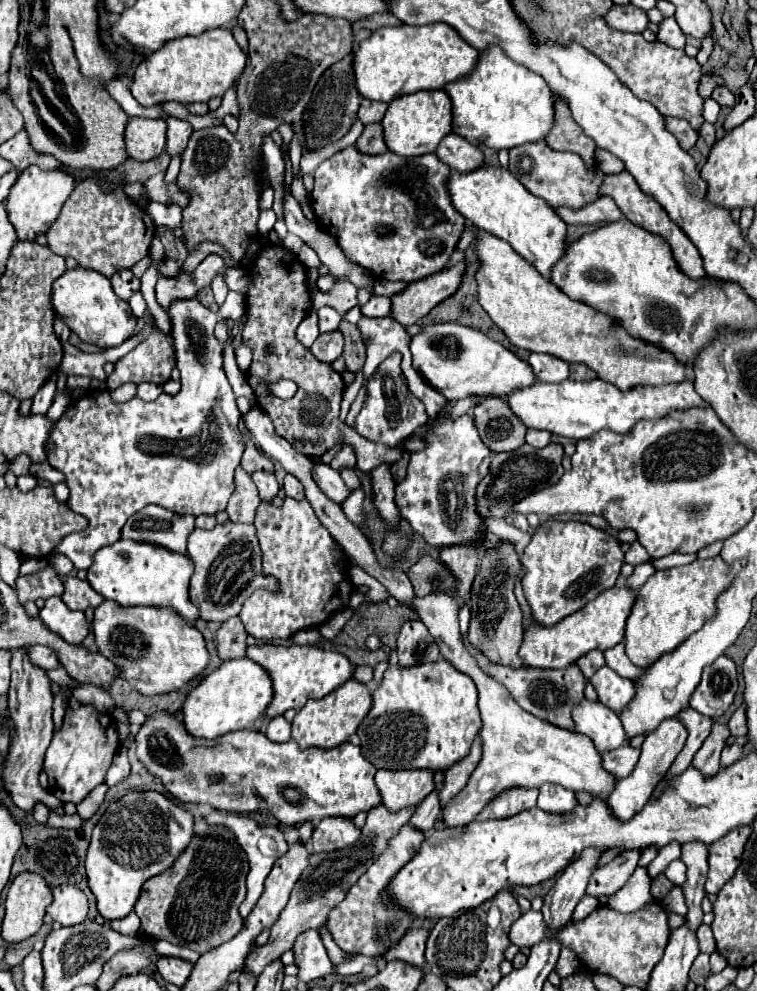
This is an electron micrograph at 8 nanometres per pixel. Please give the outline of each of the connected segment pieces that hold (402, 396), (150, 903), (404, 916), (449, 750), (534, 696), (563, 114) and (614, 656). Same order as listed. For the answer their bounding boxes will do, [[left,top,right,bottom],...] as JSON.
[[354,354,428,446],[134,826,248,954],[326,824,424,960],[358,660,480,770],[464,640,584,730],[546,92,596,168],[604,642,644,678]]

